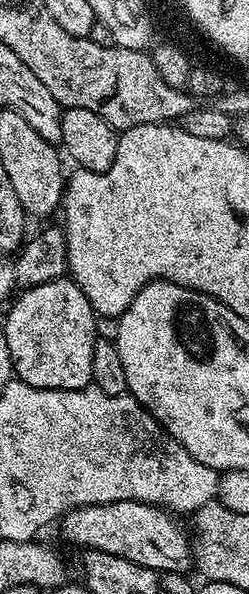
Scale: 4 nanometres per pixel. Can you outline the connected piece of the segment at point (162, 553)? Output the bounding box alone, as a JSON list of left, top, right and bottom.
[59,500,193,574]

